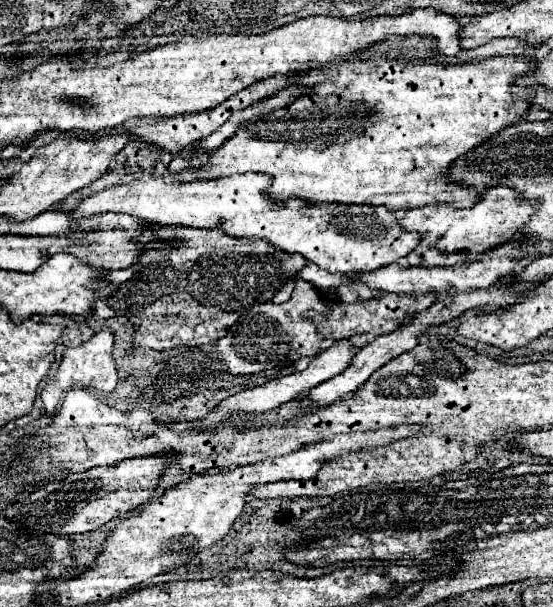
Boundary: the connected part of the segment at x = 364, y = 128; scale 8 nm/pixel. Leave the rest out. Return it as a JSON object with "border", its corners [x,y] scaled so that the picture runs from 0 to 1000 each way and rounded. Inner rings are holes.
{"border":[[[893,92],[872,102],[850,105],[796,105],[796,102],[712,102],[694,96],[676,99],[622,99],[597,102],[579,115],[542,122],[535,129],[492,125],[438,152],[423,155],[405,171],[358,188],[333,188],[315,194],[293,194],[268,201],[264,194],[231,198],[206,217],[235,217],[257,234],[297,244],[297,250],[325,254],[333,244],[347,244],[351,234],[383,221],[412,191],[470,165],[470,152],[503,152],[517,138],[561,138],[564,152],[532,165],[517,178],[492,185],[488,191],[459,194],[438,208],[416,231],[409,231],[391,250],[376,254],[376,270],[351,287],[354,293],[401,293],[427,283],[481,283],[495,293],[488,306],[492,329],[517,329],[521,323],[553,326],[553,333],[618,333],[618,336],[694,336],[705,346],[741,346],[774,336],[810,333],[821,343],[846,343],[868,329],[868,316],[846,313],[835,303],[810,297],[810,283],[821,264],[846,247],[879,234],[904,214],[937,204],[958,181],[958,148],[933,138],[940,125],[966,115],[966,92]]]}

